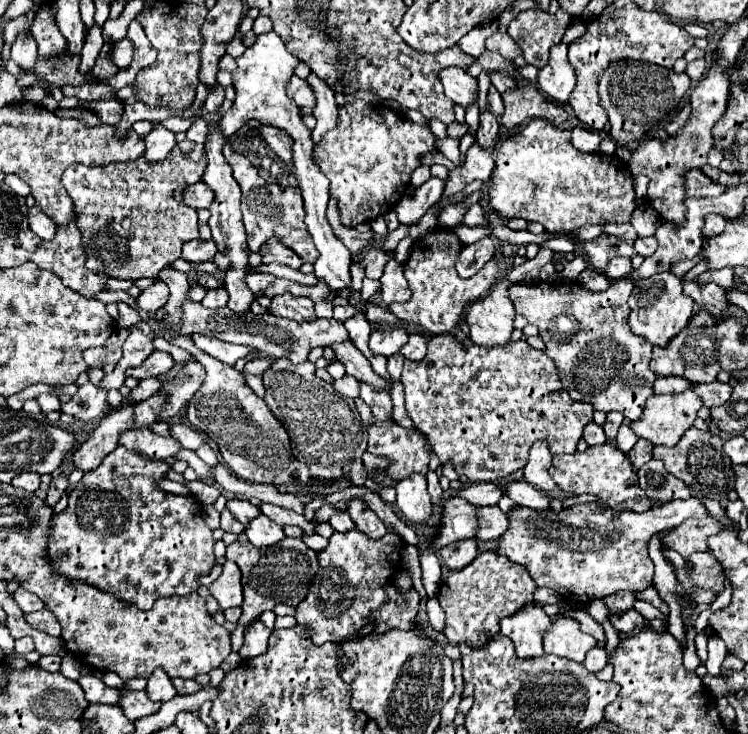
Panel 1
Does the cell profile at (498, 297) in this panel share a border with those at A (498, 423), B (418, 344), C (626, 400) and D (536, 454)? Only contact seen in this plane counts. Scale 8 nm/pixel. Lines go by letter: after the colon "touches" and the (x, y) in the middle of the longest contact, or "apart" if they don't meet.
A: touches (484, 345)
B: apart
C: touches (511, 300)
D: apart

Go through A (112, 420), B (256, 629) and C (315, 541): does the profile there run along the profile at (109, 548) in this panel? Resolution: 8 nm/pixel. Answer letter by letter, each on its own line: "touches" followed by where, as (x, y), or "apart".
A: touches (101, 462)
B: apart
C: apart

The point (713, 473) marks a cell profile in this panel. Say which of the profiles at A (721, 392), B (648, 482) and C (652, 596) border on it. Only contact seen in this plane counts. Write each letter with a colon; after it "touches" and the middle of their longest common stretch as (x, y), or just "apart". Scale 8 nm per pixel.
A: apart
B: touches (670, 473)
C: apart

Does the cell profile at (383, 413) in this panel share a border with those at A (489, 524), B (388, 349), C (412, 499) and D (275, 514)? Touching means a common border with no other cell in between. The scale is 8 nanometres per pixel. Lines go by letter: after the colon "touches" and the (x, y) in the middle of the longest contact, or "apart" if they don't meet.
A: apart
B: apart
C: apart
D: apart

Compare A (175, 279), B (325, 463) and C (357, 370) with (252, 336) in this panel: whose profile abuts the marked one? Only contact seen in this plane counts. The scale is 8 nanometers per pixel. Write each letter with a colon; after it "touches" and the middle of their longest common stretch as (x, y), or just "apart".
A: touches (181, 313)
B: touches (290, 361)
C: touches (338, 342)

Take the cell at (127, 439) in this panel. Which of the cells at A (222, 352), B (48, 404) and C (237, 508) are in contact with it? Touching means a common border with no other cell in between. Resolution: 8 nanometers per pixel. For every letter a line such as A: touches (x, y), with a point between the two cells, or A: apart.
A: apart
B: apart
C: apart

